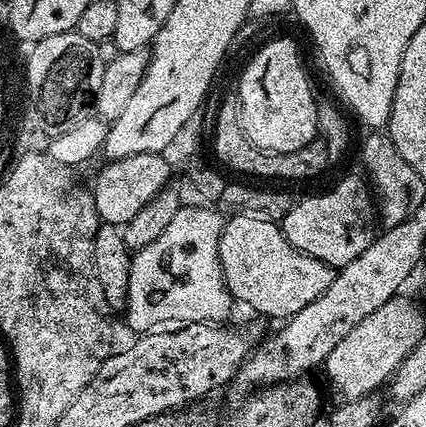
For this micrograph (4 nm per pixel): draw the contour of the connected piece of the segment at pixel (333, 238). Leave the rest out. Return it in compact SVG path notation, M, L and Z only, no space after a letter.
M344 177L325 193L297 200L282 222L286 239L290 239L298 251L314 255L314 259L322 259L322 263L333 267L358 259L358 255L370 247L373 237L378 233L374 197L369 182L360 177Z

